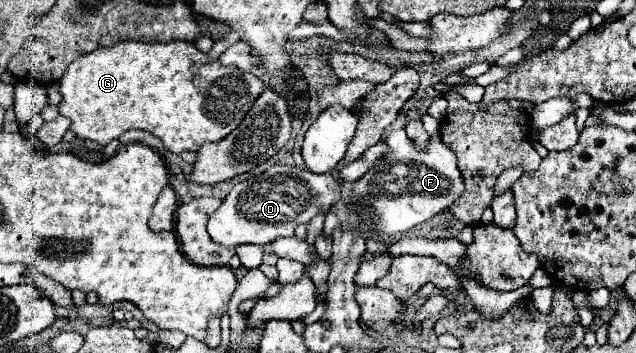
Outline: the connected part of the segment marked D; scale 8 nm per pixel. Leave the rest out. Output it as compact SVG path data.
M272 165L264 175L236 183L220 209L208 221L208 235L224 247L244 243L266 245L278 237L292 237L296 225L308 223L320 211L326 211L340 199L340 181L330 173L316 175L296 165Z

